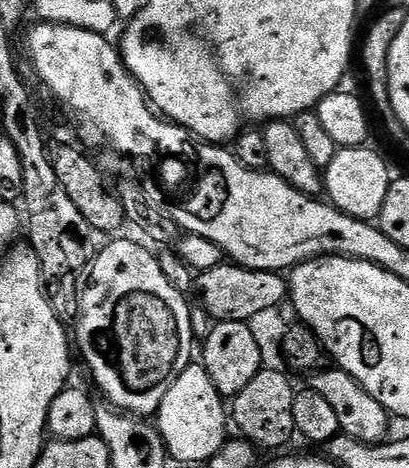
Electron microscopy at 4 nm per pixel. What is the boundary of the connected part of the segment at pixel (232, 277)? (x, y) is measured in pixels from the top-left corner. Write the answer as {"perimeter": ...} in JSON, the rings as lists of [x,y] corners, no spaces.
{"perimeter":[[[240,265],[212,267],[200,272],[196,279],[197,291],[201,294],[200,306],[210,320],[218,323],[249,323],[256,315],[261,315],[264,311],[273,311],[281,302],[286,302],[289,293],[284,274],[276,271],[253,271],[250,267]]]}

